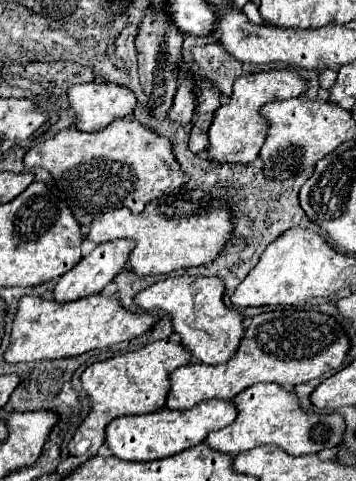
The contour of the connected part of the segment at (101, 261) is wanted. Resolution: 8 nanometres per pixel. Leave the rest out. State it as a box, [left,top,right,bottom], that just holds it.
[54,240,134,302]

